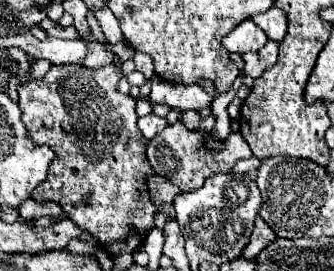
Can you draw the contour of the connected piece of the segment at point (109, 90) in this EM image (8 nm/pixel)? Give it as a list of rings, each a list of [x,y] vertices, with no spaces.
[[[72,65],[70,75],[54,73],[54,67],[46,73],[42,79],[34,79],[30,83],[24,83],[18,87],[20,95],[20,109],[24,113],[24,125],[28,125],[28,133],[32,133],[32,139],[36,143],[46,143],[52,149],[56,149],[56,161],[48,167],[48,177],[44,183],[36,187],[36,193],[32,199],[36,201],[58,201],[64,209],[64,213],[84,231],[94,235],[98,243],[80,243],[72,241],[68,245],[74,253],[92,253],[96,255],[98,247],[106,249],[110,255],[118,255],[118,251],[136,251],[144,239],[146,233],[154,227],[154,213],[156,207],[150,201],[150,193],[146,187],[146,177],[154,171],[150,169],[150,163],[146,161],[146,141],[136,125],[138,115],[134,111],[136,101],[130,95],[122,95],[116,91],[116,83],[123,76],[114,65],[94,70]]]

